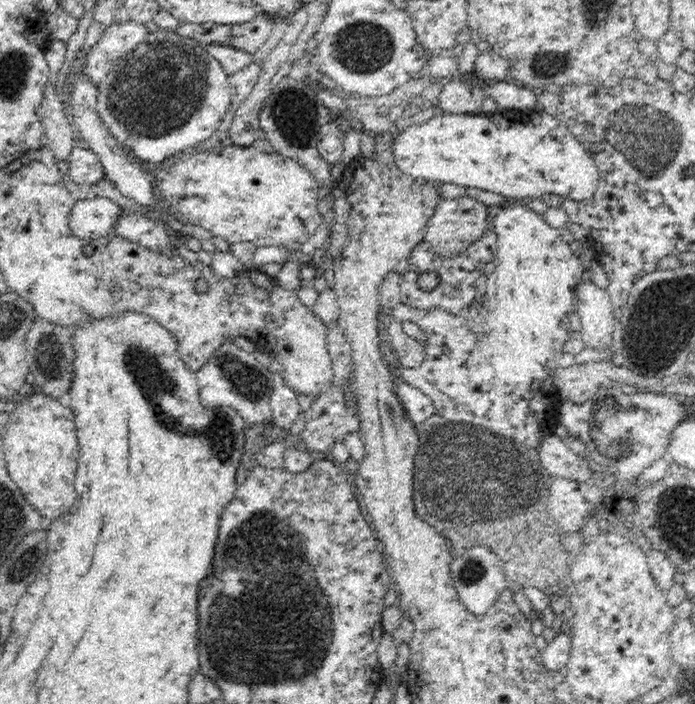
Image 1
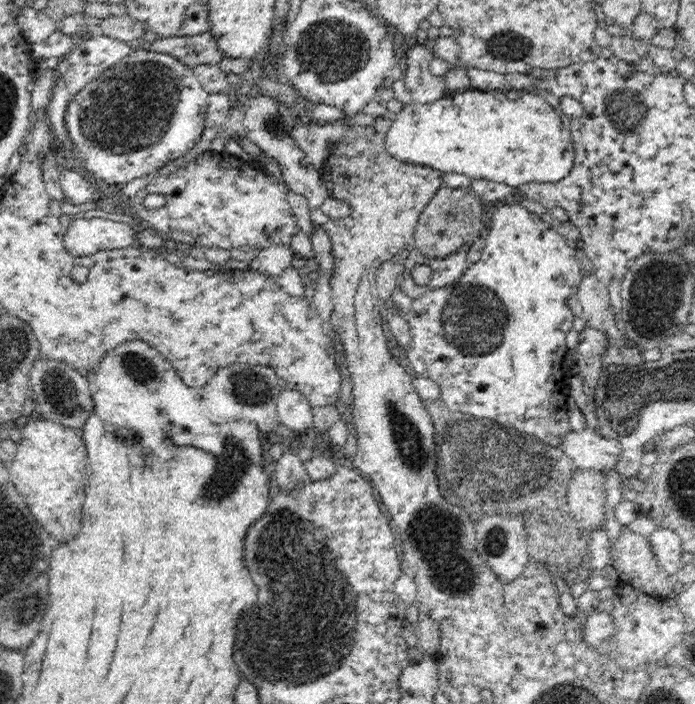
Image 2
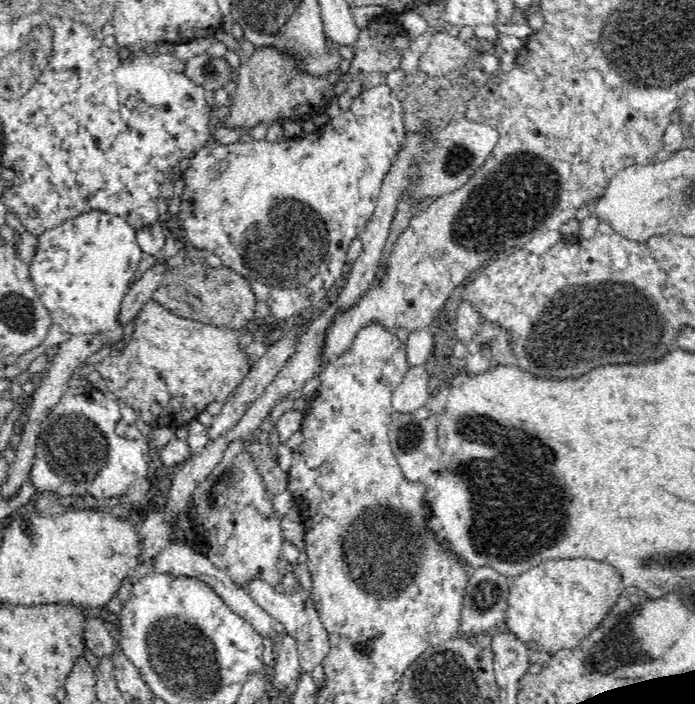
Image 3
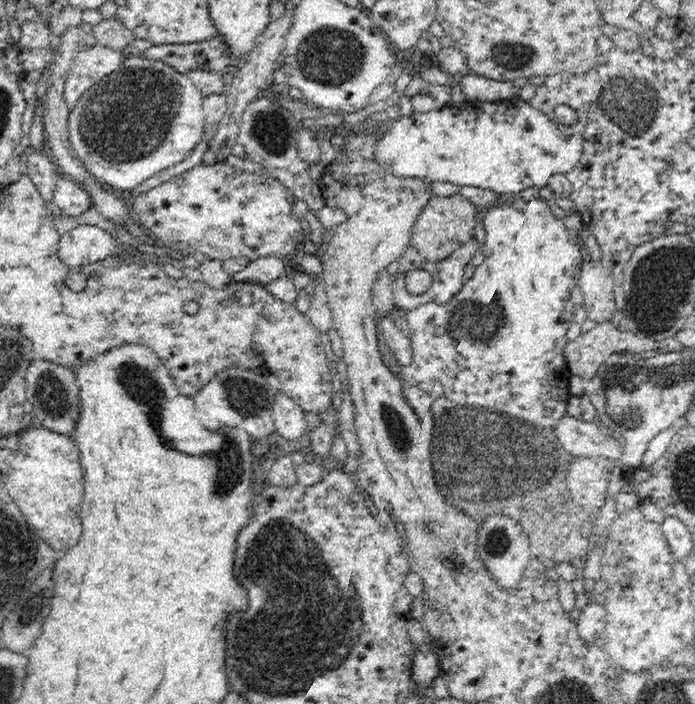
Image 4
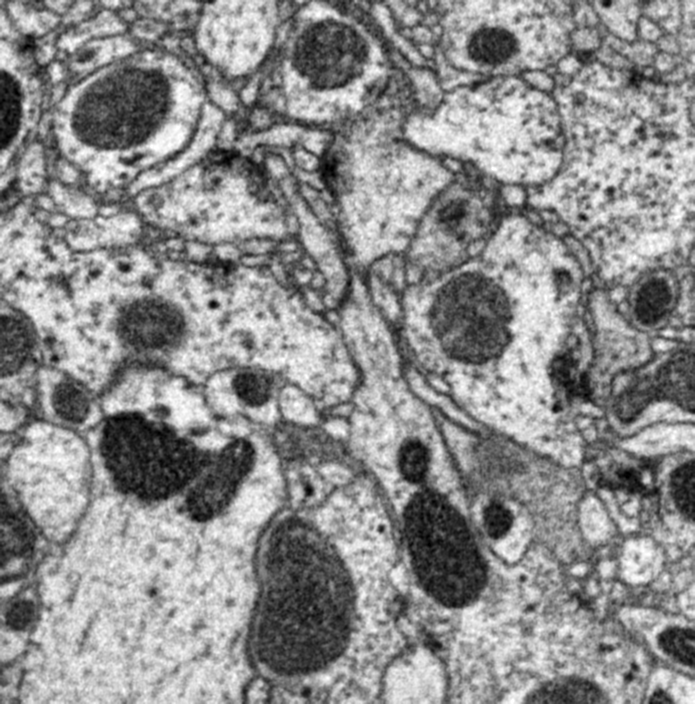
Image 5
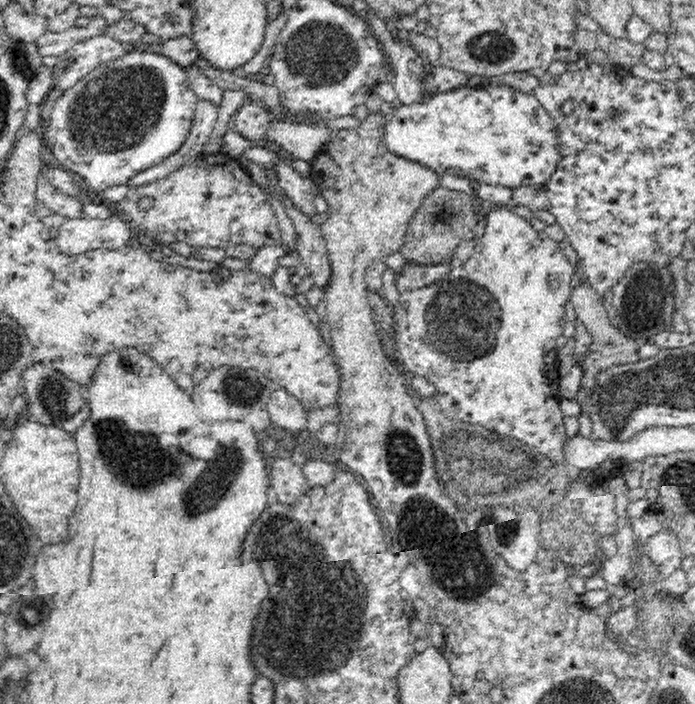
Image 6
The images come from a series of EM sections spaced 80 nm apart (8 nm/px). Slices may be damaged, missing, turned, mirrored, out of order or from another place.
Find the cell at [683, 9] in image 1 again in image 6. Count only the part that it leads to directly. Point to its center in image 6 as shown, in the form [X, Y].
[654, 7]

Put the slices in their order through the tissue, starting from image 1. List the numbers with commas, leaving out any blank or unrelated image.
1, 4, 2, 6, 5, 3

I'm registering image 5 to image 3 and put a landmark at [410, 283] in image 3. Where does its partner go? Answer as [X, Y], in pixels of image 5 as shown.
[395, 430]

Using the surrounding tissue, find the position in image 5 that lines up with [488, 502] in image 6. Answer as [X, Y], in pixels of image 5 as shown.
[498, 501]

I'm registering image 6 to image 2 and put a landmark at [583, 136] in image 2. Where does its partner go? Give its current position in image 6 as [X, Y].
[573, 137]

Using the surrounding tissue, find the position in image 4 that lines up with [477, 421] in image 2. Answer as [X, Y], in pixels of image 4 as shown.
[481, 413]

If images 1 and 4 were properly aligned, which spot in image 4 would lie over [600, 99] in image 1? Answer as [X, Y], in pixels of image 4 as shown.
[573, 86]

